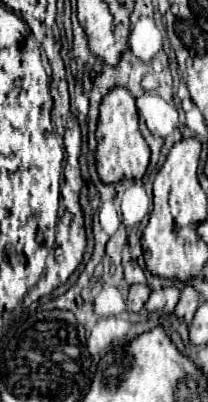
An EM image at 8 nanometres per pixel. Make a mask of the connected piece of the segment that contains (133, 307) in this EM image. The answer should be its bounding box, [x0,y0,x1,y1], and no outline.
[126,284,150,312]

